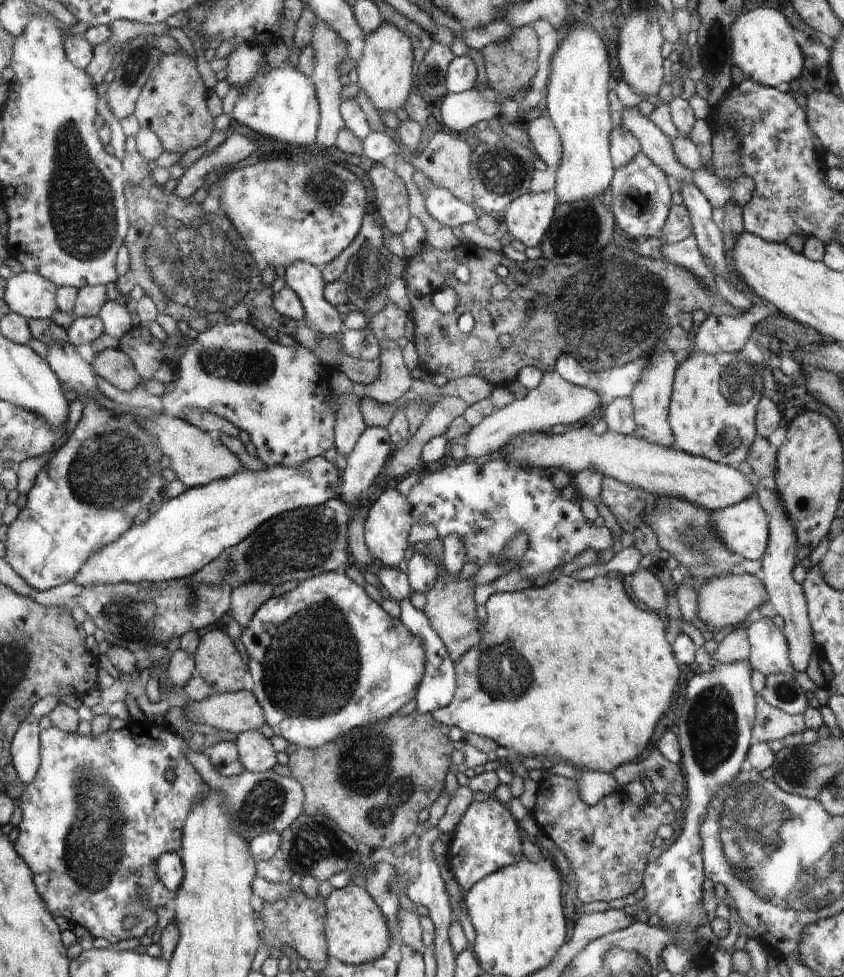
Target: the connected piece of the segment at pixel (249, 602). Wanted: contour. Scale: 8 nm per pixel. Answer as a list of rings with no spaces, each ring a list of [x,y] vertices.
[[[250,581],[235,586],[232,590],[232,609],[230,610],[234,620],[243,628],[247,627],[256,610],[273,596],[273,587],[270,583],[260,581]]]

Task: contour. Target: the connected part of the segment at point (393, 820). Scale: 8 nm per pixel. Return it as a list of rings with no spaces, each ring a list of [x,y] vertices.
[[[414,713],[399,717],[396,714],[358,731],[354,730],[322,749],[309,749],[290,743],[284,752],[289,756],[291,777],[303,786],[305,792],[303,812],[327,816],[337,822],[358,844],[366,844],[372,850],[390,848],[406,842],[416,830],[420,810],[430,808],[444,790],[450,754],[454,750],[448,738],[448,730],[449,726],[436,722],[430,715]]]

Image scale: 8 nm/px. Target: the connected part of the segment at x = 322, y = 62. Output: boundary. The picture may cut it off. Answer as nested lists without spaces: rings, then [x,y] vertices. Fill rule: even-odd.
[[[318,18],[311,44],[315,52],[315,63],[313,73],[309,77],[310,82],[314,83],[314,90],[317,91],[318,106],[321,106],[320,132],[318,133],[316,144],[321,147],[332,148],[336,144],[338,132],[345,126],[339,109],[342,102],[340,99],[340,91],[343,87],[340,83],[341,74],[338,67],[347,57],[347,48],[334,30]]]

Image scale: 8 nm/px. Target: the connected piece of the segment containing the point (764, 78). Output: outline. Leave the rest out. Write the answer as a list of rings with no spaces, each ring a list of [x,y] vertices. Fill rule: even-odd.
[[[760,7],[740,13],[731,26],[732,56],[748,79],[754,79],[767,87],[790,85],[800,76],[804,55],[792,34],[793,26],[782,12]]]

